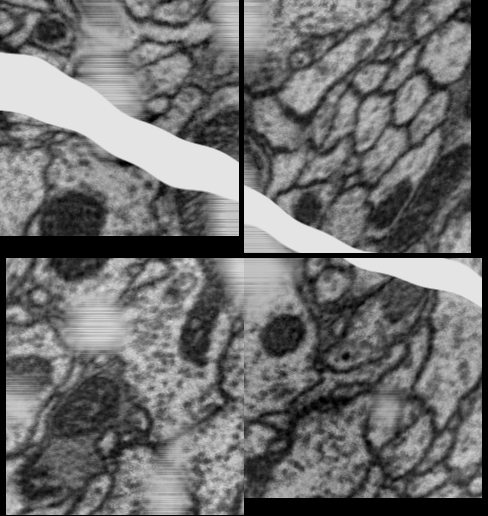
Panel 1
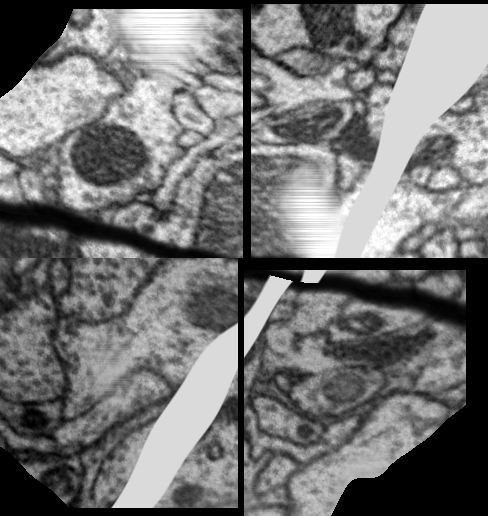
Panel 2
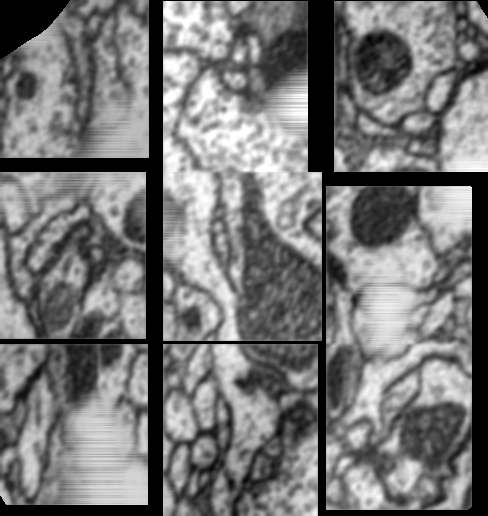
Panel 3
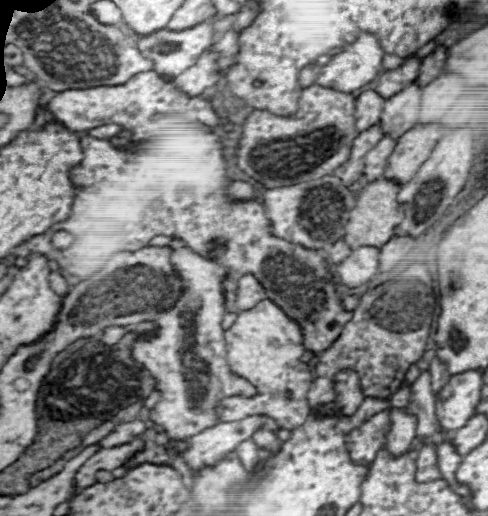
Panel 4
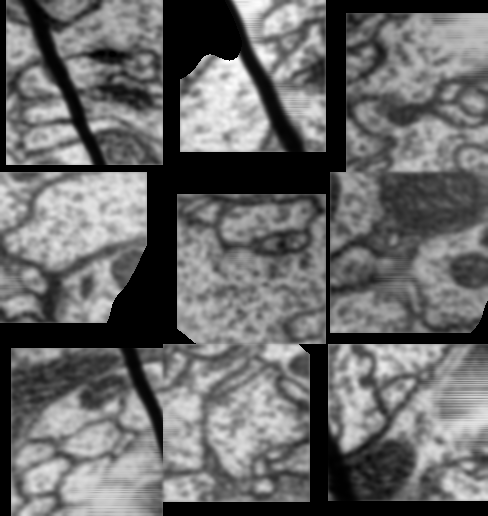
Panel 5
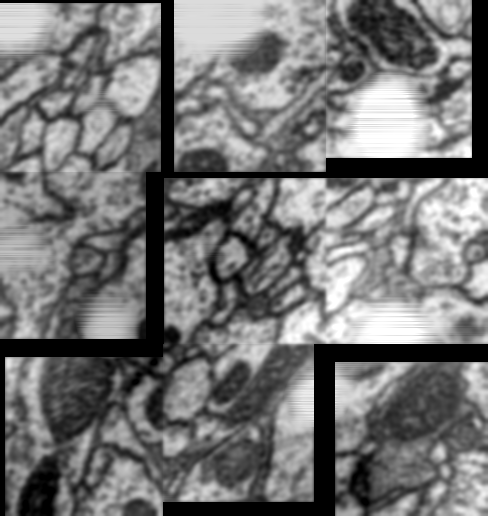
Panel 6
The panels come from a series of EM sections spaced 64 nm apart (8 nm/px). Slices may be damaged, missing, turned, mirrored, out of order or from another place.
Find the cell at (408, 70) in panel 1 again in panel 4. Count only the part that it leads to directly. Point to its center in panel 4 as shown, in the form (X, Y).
(435, 64)

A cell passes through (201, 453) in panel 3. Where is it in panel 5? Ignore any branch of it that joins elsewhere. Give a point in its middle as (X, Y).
(70, 515)

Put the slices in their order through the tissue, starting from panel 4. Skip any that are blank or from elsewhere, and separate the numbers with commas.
4, 5, 6, 1, 3, 2

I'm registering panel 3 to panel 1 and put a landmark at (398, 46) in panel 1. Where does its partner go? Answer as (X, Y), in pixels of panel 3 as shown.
(196, 496)

